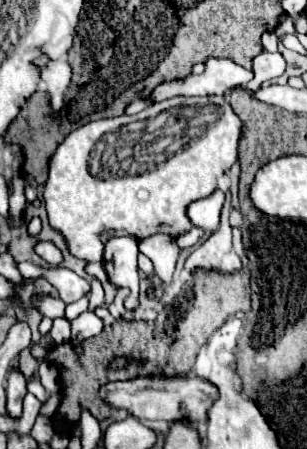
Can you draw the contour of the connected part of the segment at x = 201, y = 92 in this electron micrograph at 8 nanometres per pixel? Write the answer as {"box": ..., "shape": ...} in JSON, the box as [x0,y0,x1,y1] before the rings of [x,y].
{"box":[151,58,251,102],"shape":[[[207,58],[203,74],[177,82],[163,82],[153,90],[151,100],[163,102],[175,96],[223,96],[227,90],[245,86],[251,78],[251,70],[235,64],[229,58]]]}

